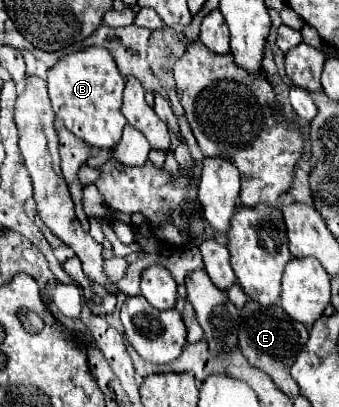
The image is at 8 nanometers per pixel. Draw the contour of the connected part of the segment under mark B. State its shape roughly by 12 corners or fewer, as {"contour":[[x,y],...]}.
{"contour":[[89,46],[49,68],[57,120],[95,148],[127,124],[125,76]]}

